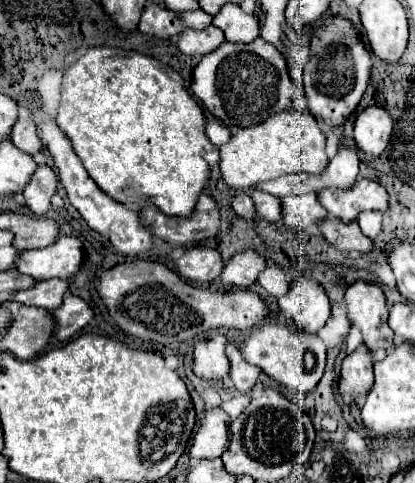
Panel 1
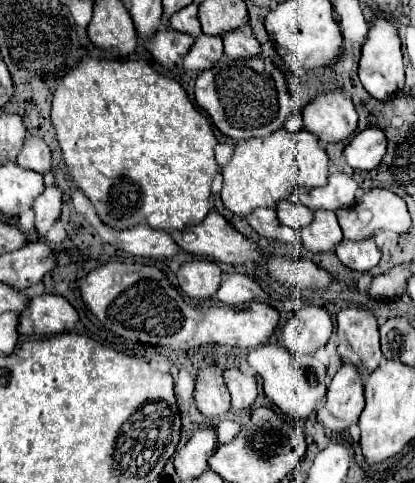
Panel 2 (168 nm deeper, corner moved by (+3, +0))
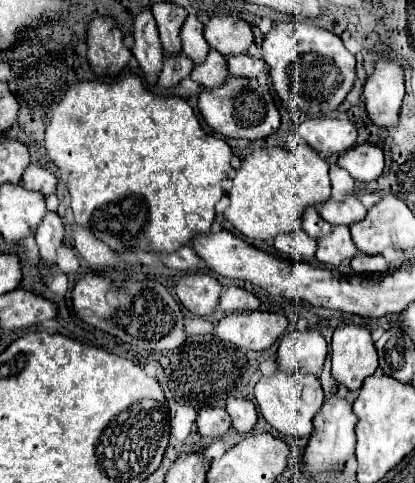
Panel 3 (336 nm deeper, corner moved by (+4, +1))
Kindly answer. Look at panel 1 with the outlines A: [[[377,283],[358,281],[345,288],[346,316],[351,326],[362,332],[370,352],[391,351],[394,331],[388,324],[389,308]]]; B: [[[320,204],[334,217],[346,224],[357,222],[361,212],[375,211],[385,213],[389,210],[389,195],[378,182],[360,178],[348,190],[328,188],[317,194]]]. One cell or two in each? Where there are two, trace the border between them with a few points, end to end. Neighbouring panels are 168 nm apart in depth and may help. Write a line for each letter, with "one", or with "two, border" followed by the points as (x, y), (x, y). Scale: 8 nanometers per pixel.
A: one
B: one

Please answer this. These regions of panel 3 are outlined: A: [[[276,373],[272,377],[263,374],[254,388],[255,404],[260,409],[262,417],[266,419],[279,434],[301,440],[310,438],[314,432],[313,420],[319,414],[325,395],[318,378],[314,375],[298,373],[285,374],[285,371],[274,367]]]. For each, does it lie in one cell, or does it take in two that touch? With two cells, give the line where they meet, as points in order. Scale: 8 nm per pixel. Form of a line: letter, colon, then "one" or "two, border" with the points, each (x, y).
A: one

